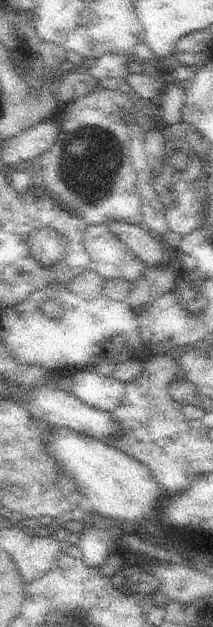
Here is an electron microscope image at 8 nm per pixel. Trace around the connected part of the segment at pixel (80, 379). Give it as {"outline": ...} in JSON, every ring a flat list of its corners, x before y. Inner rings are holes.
{"outline":[[96,369,75,370,69,374,68,391,86,405,106,412,112,412,122,405,126,397,126,383,105,377]]}

